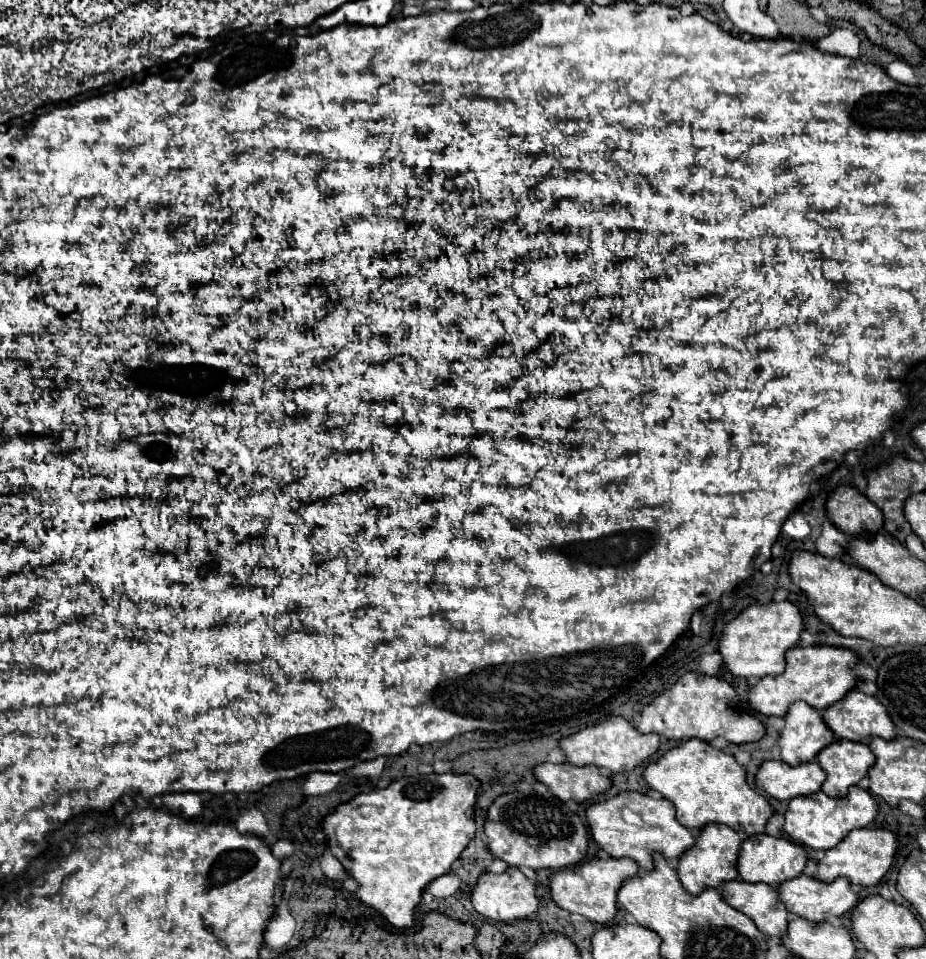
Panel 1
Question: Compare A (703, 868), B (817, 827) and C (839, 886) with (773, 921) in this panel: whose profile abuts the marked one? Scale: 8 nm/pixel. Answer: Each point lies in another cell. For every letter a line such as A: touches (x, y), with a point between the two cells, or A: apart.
A: touches (727, 881)
B: apart
C: touches (782, 902)

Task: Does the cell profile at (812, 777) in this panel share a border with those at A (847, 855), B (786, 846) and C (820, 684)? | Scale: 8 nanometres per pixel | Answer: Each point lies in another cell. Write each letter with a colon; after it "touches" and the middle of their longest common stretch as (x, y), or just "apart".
A: apart
B: apart
C: apart

